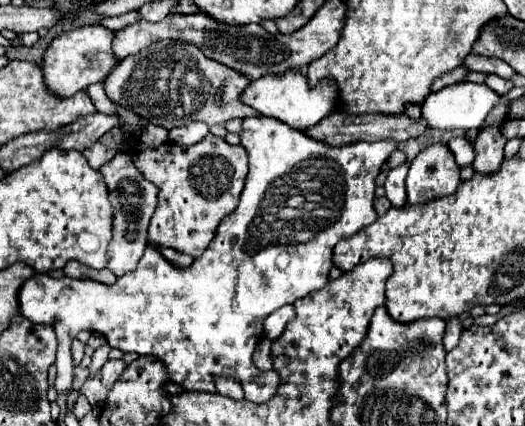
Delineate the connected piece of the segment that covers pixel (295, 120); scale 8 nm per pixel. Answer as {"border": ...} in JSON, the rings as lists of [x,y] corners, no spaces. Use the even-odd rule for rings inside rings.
{"border":[[[288,69],[280,75],[264,75],[252,83],[246,85],[246,89],[240,93],[240,101],[260,115],[274,117],[298,131],[306,131],[320,123],[324,117],[332,115],[336,111],[338,99],[338,87],[332,79],[322,79],[316,87],[308,85],[308,77],[302,75],[298,69]]]}

